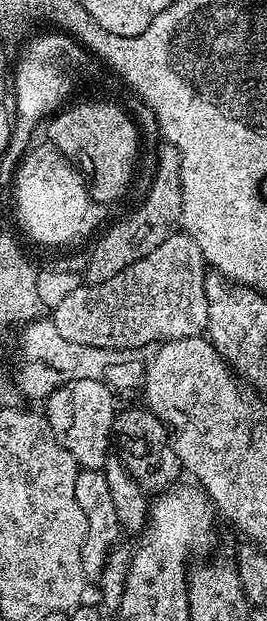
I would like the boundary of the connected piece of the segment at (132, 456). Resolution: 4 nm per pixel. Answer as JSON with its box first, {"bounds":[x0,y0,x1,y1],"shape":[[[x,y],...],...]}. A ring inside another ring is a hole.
{"bounds":[113,406,183,494],"shape":[[[145,406],[126,408],[114,417],[113,443],[116,445],[116,454],[124,462],[128,474],[136,478],[136,482],[148,494],[166,492],[175,487],[183,475],[182,463],[174,449],[174,441],[170,430],[155,412]]]}

